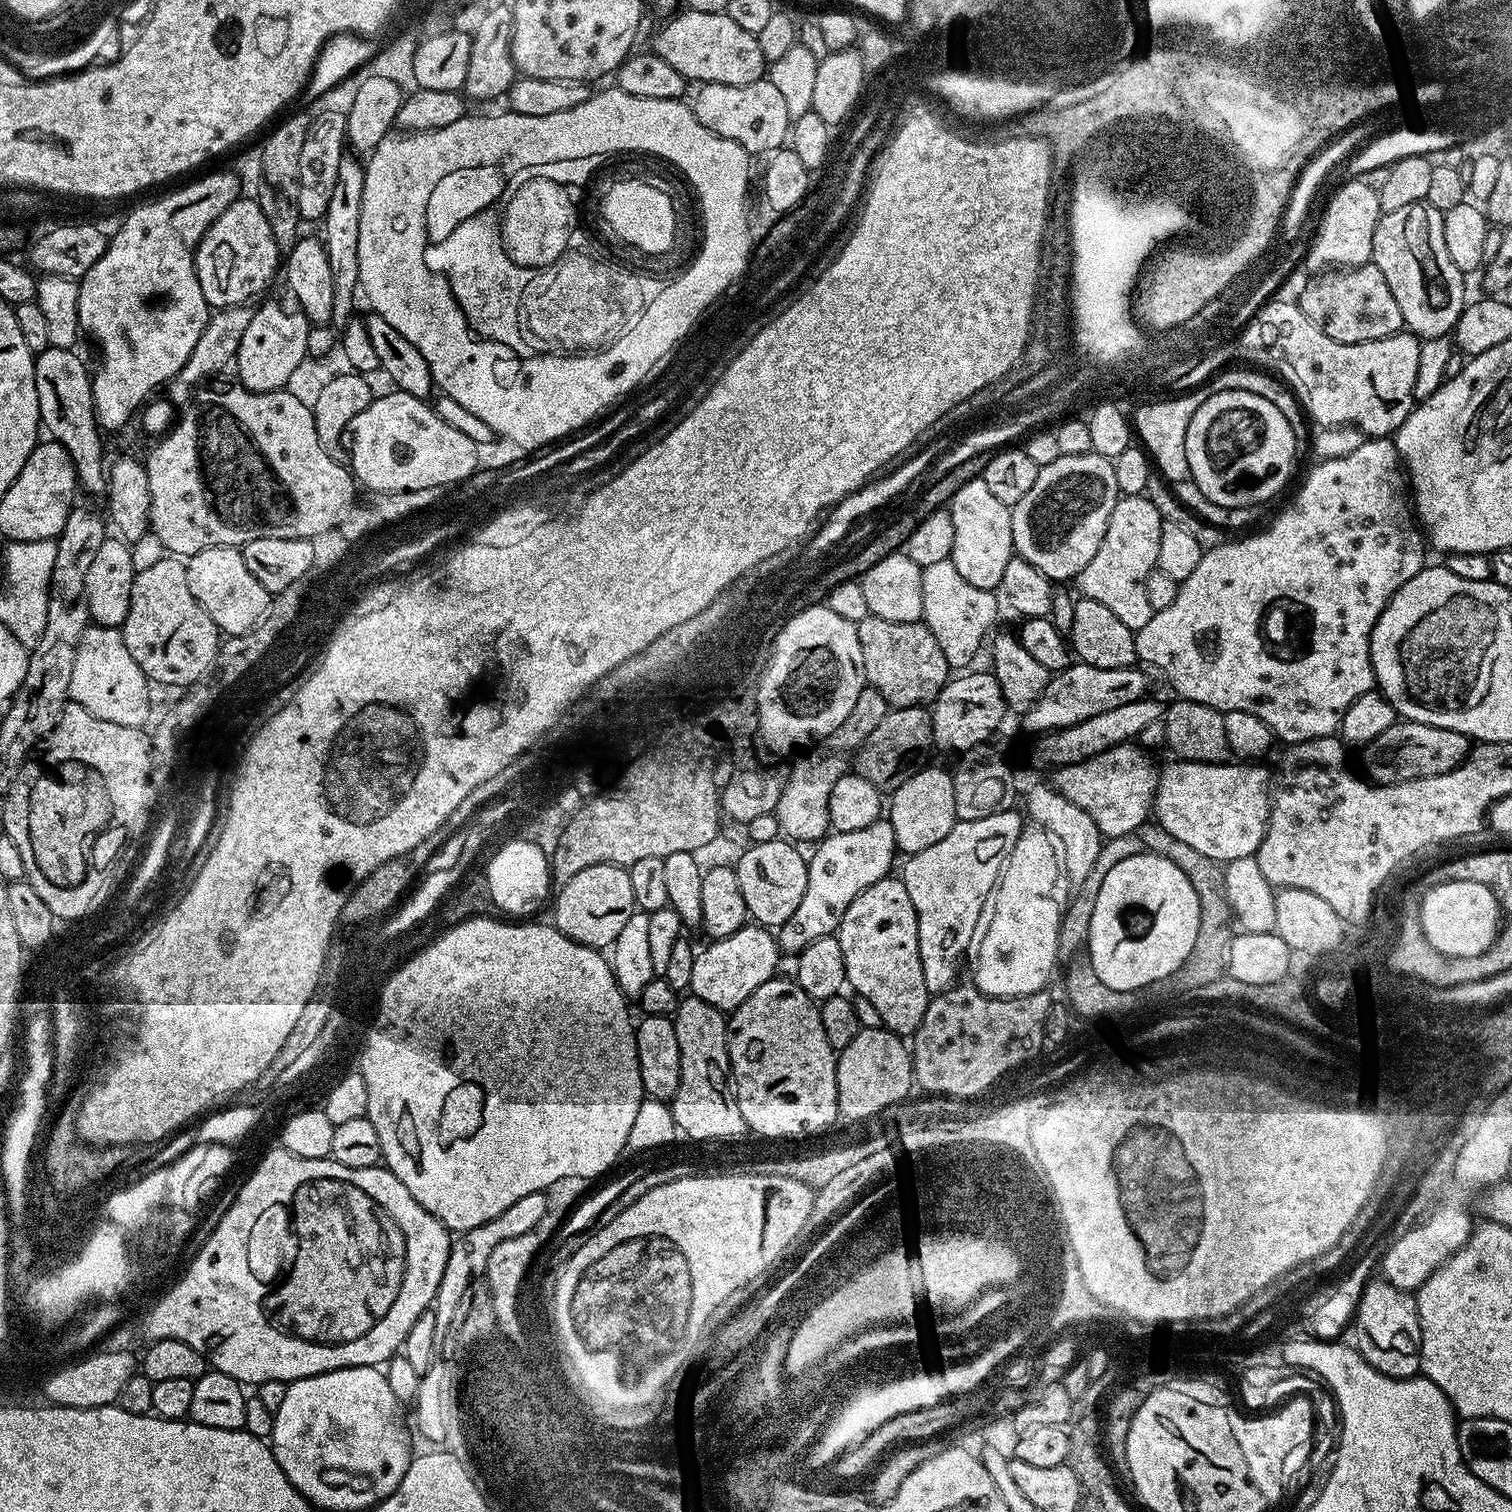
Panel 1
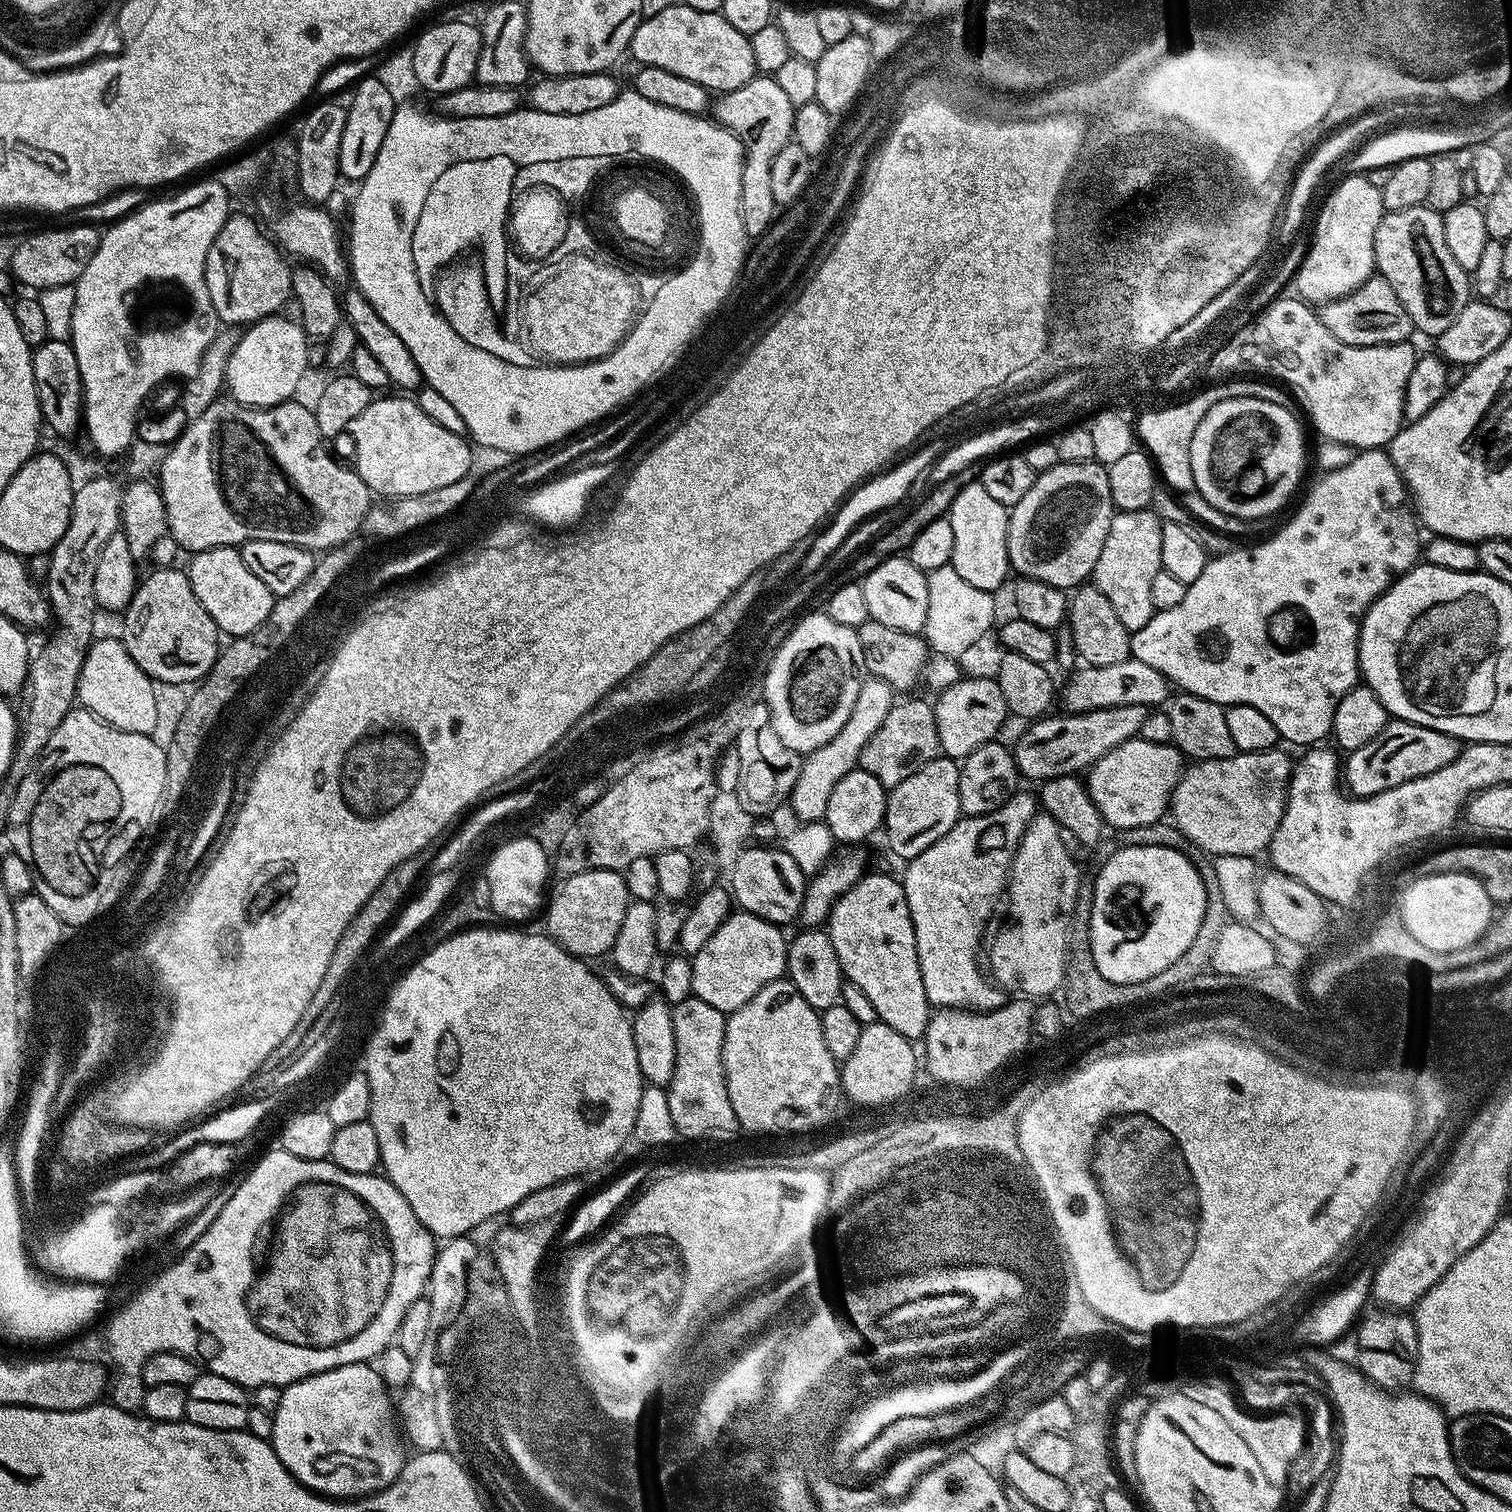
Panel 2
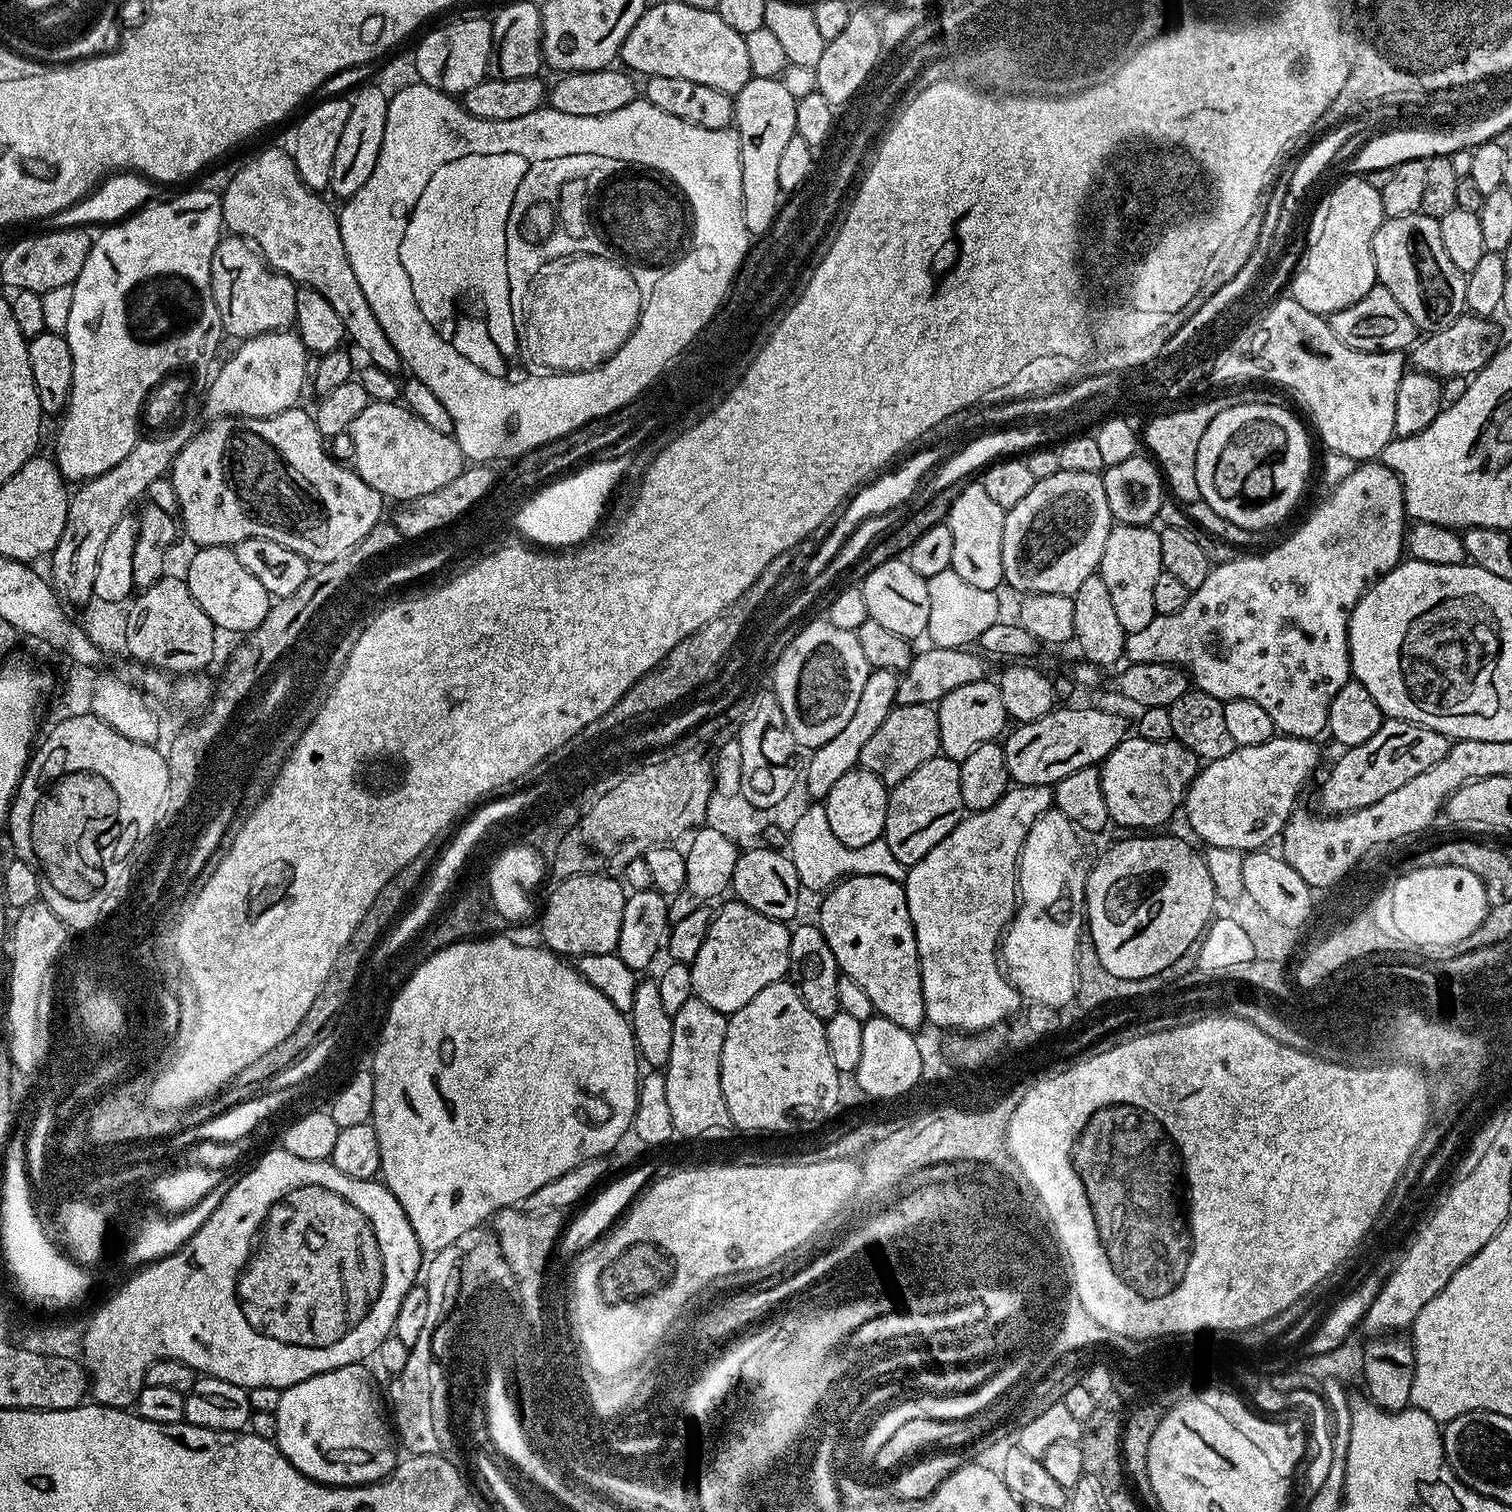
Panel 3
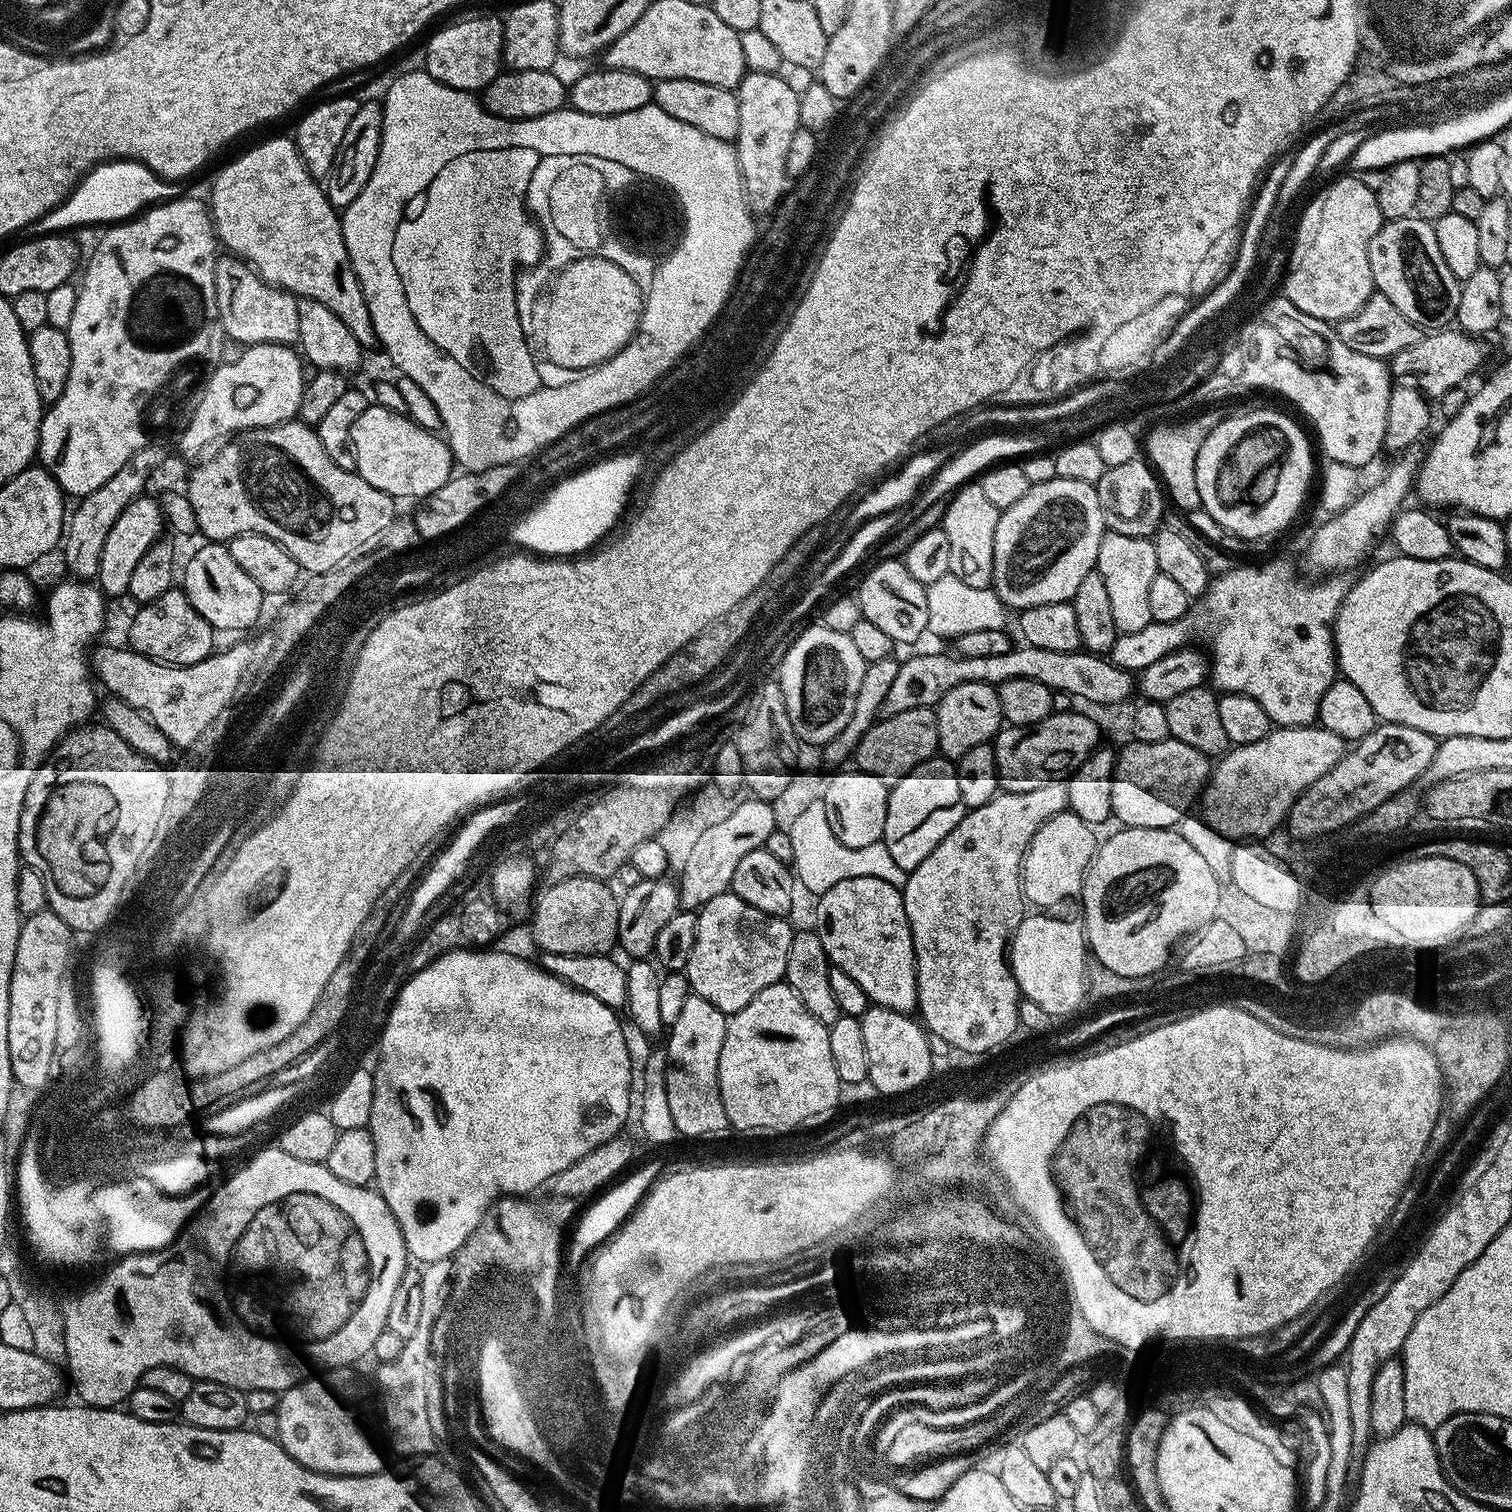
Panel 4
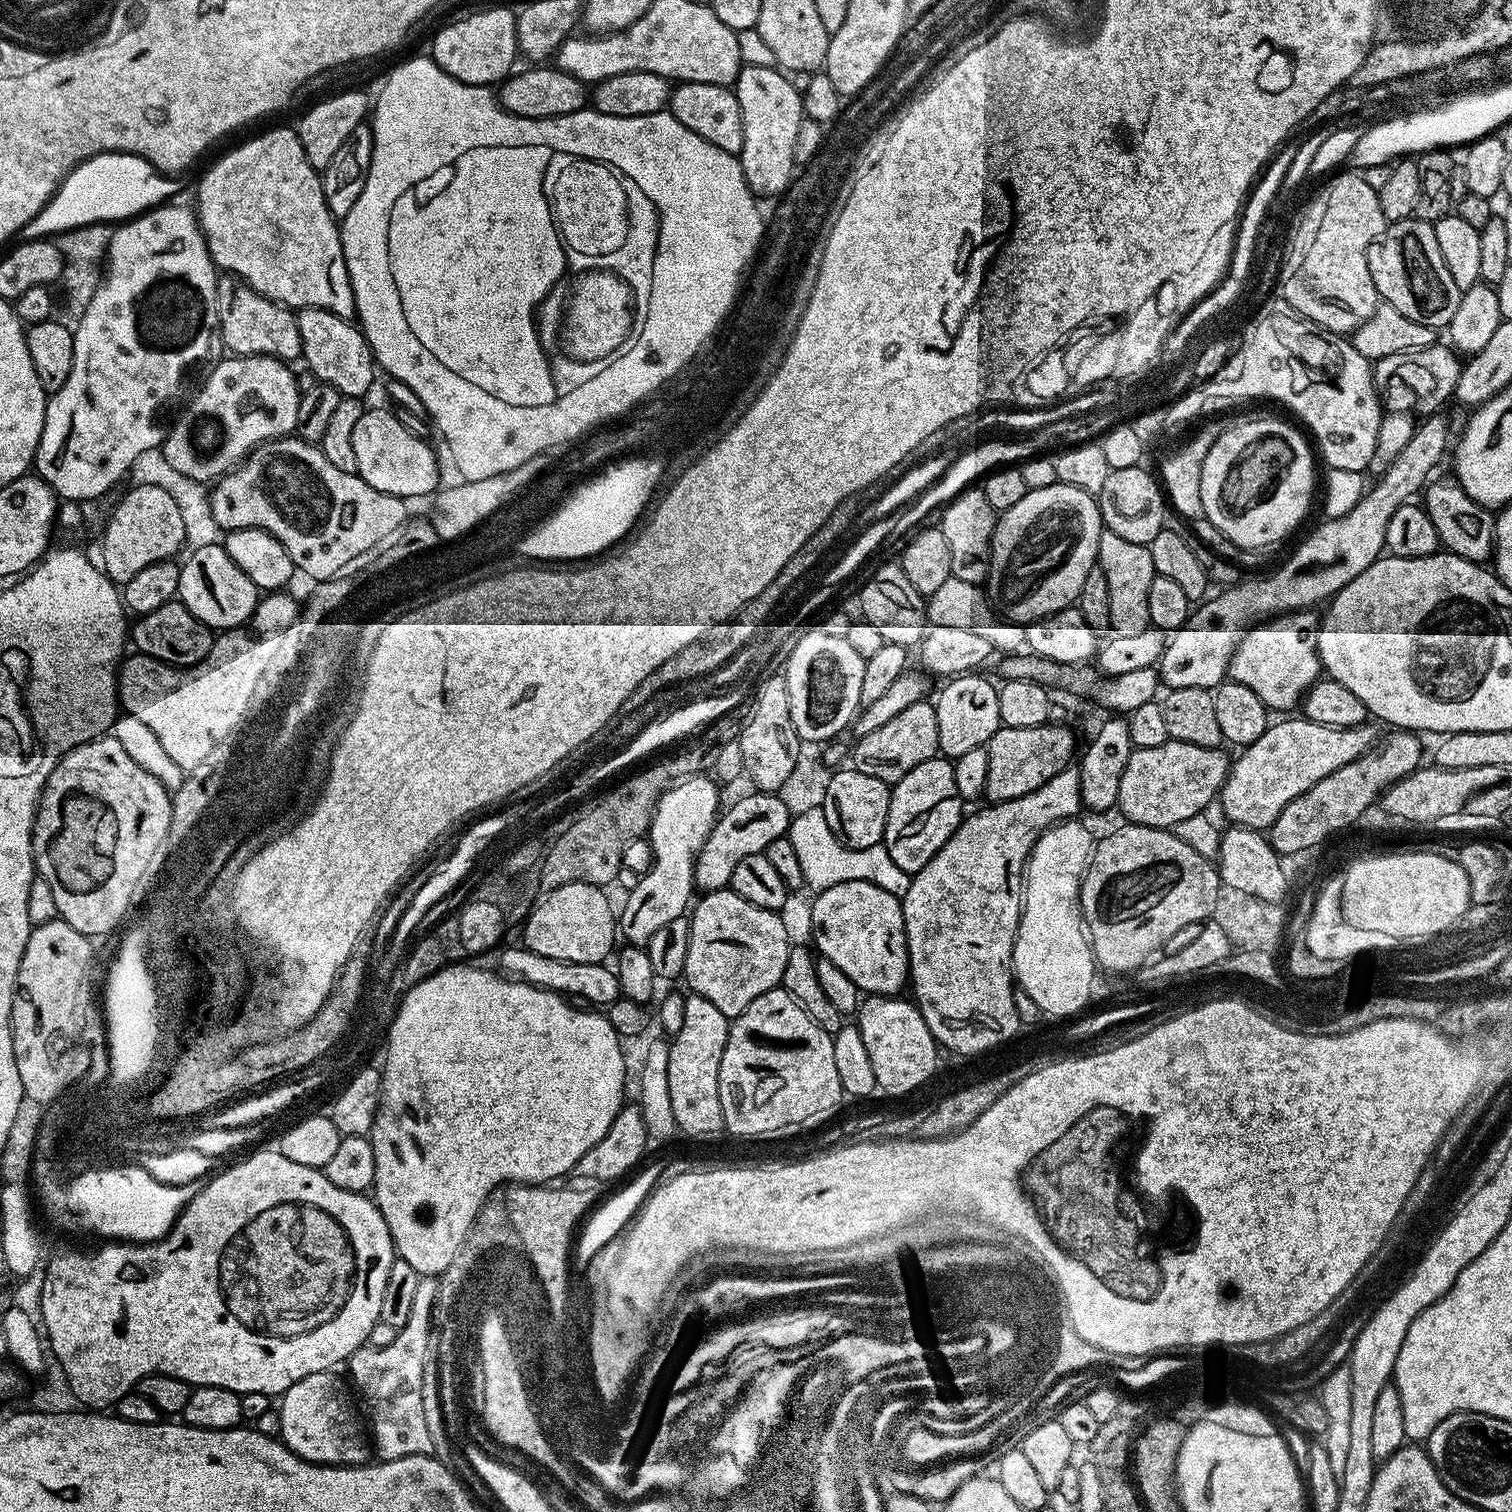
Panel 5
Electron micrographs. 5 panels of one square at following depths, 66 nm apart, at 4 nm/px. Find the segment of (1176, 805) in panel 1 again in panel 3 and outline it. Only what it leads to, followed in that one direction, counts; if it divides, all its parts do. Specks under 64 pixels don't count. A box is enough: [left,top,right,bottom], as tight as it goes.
[1182,734,1320,854]

